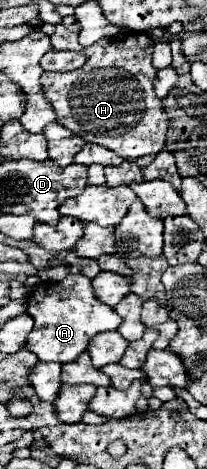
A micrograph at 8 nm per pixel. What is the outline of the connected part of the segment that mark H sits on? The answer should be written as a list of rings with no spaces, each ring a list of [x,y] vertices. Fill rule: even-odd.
[[[80,22],[72,24],[70,28],[58,24],[56,32],[50,36],[52,46],[56,50],[78,50],[86,54],[86,64],[72,72],[44,72],[40,76],[44,98],[54,108],[58,122],[66,126],[70,132],[82,136],[90,144],[100,144],[104,148],[114,150],[118,156],[136,162],[140,168],[148,166],[154,160],[154,154],[158,154],[164,148],[168,130],[168,116],[162,108],[162,100],[154,94],[154,78],[158,74],[158,70],[152,64],[154,40],[144,32],[128,32],[114,38],[106,36],[96,44],[84,48],[78,44],[78,32],[80,32]]]

